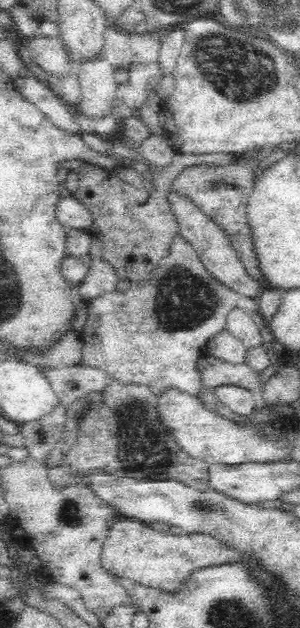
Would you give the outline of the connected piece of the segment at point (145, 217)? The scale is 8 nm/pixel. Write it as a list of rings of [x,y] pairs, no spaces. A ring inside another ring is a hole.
[[[220,153],[220,155],[176,155],[172,167],[164,169],[162,175],[150,179],[150,181],[144,183],[142,187],[134,187],[132,183],[124,183],[124,181],[120,181],[118,177],[110,175],[106,169],[98,167],[98,165],[94,165],[94,163],[82,161],[80,167],[76,169],[76,175],[78,175],[78,189],[76,189],[76,193],[74,193],[72,197],[74,197],[78,203],[82,203],[82,205],[92,213],[92,217],[96,219],[94,229],[90,231],[92,241],[96,243],[96,245],[92,247],[92,251],[90,251],[90,253],[92,253],[90,259],[94,259],[94,257],[106,257],[108,261],[112,261],[112,267],[114,267],[114,271],[116,271],[116,275],[118,275],[120,279],[130,277],[132,283],[142,283],[142,281],[146,281],[148,275],[150,275],[150,273],[154,271],[154,267],[158,265],[158,261],[162,261],[162,257],[168,253],[170,241],[172,241],[176,235],[180,235],[180,229],[178,229],[178,225],[176,225],[176,221],[174,221],[174,217],[172,217],[172,213],[170,213],[170,207],[168,207],[168,203],[166,203],[166,189],[174,185],[176,177],[180,175],[180,171],[182,171],[184,167],[198,165],[198,163],[232,165],[232,163],[236,163],[236,155],[222,155],[222,153]]]

